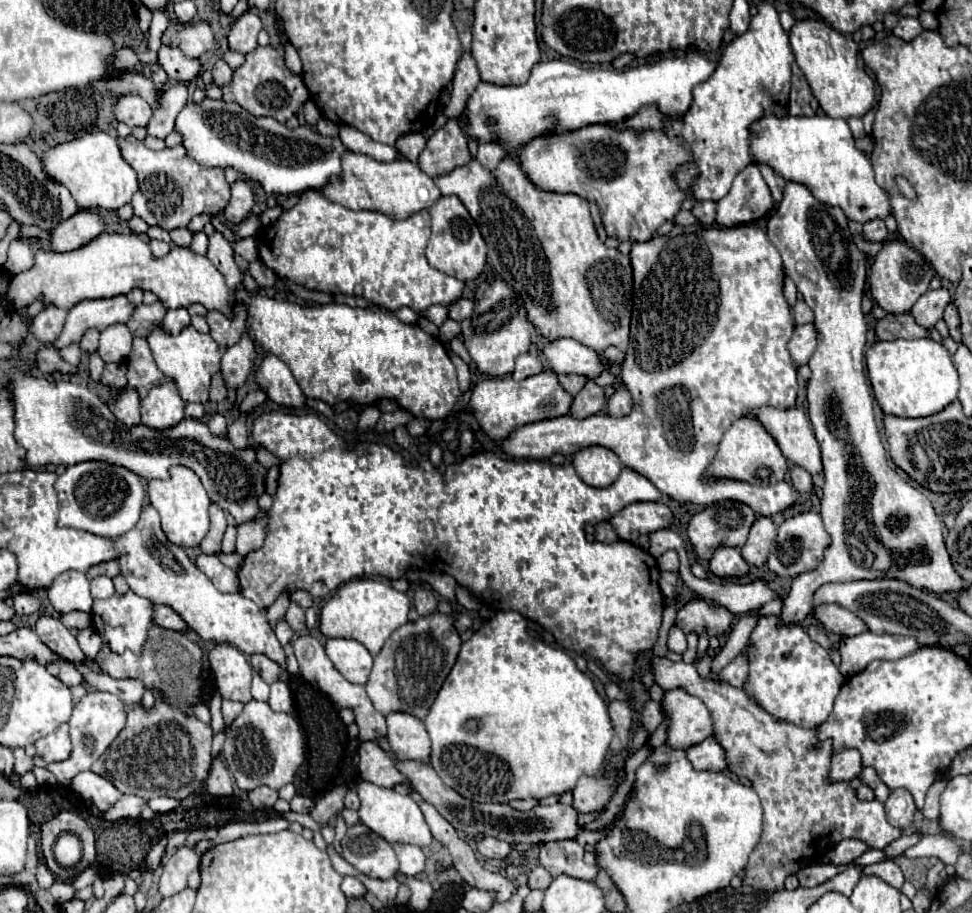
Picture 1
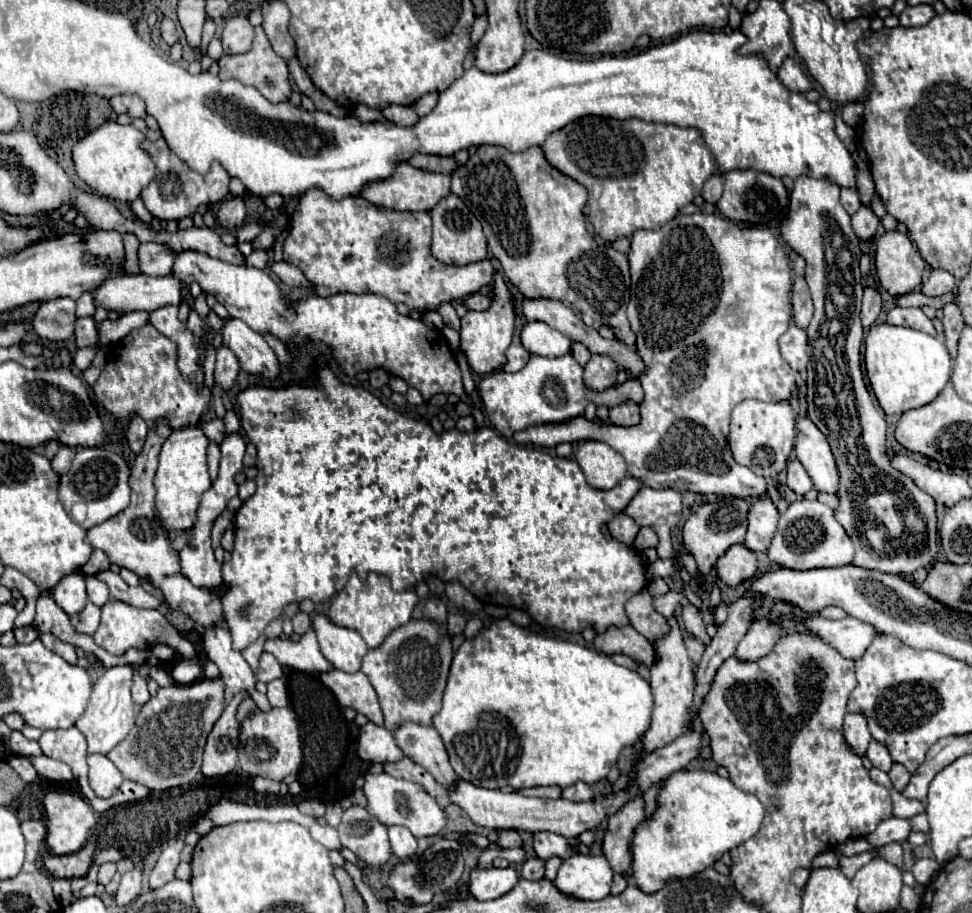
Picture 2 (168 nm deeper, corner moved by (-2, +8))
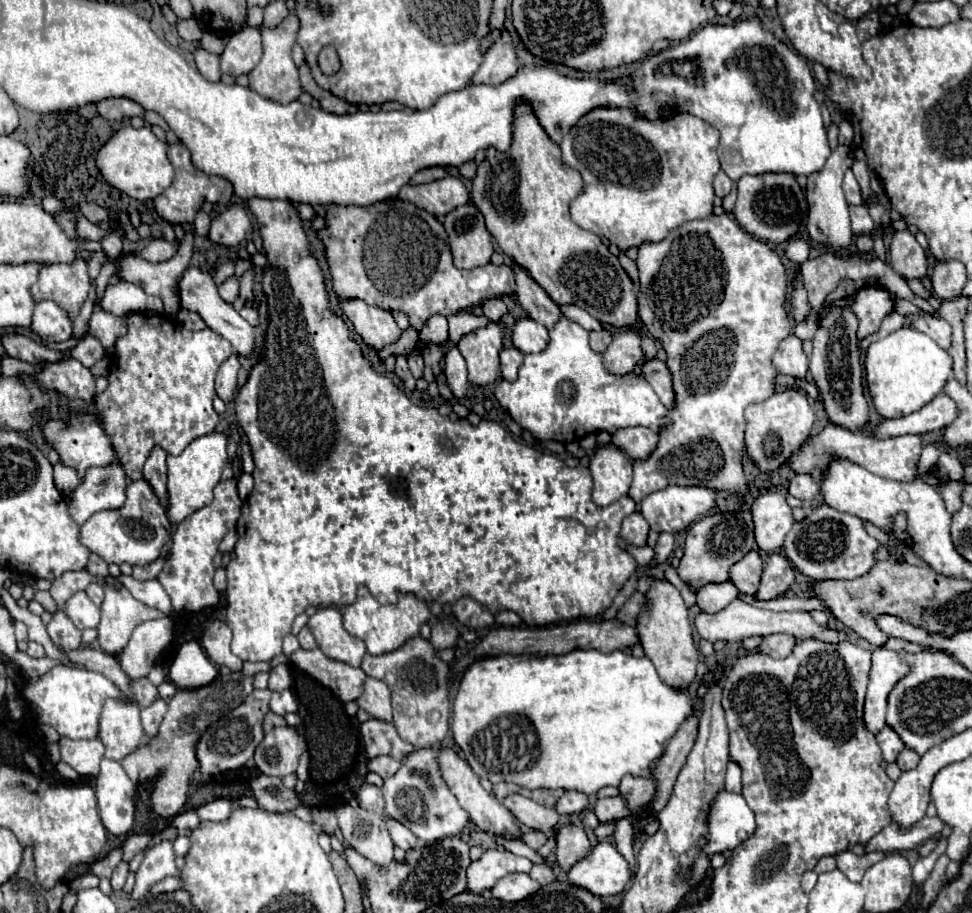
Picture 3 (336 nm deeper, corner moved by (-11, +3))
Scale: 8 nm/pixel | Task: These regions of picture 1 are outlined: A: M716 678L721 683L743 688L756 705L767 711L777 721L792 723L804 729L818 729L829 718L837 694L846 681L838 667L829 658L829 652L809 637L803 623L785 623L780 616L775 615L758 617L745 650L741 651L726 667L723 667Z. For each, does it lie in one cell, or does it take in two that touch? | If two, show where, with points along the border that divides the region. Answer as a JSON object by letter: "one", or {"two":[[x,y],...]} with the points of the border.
{"A":{"two":[[745,649],[747,676],[742,687]]}}

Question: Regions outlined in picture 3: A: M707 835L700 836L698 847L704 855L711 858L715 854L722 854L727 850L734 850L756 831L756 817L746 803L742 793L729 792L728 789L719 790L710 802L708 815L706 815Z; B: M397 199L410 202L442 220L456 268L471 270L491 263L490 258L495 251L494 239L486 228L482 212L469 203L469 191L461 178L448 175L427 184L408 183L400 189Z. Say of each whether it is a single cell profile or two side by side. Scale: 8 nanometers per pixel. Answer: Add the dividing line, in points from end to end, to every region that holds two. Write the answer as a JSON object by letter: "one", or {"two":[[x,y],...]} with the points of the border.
{"A":"one","B":{"two":[[468,203],[454,207],[440,218]]}}

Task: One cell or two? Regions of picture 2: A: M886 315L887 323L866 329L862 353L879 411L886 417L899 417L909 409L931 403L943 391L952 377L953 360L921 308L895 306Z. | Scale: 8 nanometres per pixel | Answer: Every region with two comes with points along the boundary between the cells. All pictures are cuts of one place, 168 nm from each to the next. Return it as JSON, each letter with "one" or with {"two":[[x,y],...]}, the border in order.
{"A":{"two":[[887,323],[908,326],[937,336]]}}

